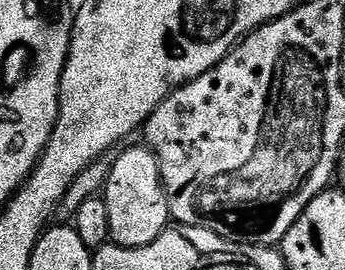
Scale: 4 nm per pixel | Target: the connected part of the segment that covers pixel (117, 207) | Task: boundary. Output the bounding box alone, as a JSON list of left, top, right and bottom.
[102,144,170,248]

